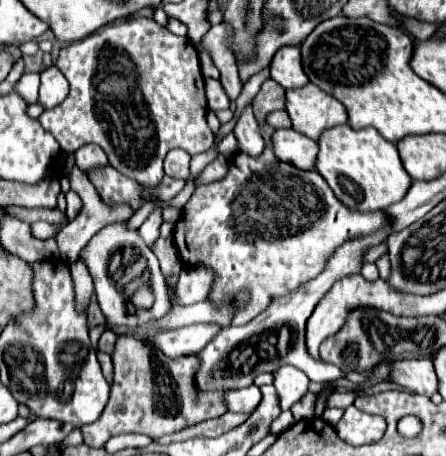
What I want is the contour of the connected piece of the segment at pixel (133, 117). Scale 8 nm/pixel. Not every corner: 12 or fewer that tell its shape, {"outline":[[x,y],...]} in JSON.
{"outline":[[131,16],[61,48],[37,120],[143,186],[213,132],[199,54]]}

